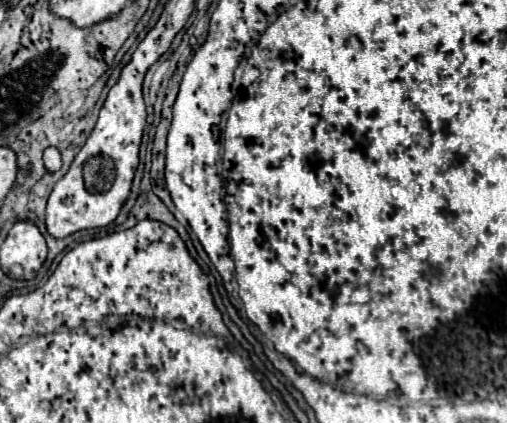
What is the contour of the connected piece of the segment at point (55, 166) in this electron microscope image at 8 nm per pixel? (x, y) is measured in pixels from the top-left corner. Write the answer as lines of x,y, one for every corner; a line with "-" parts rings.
48,147
48,149
44,151
44,165
46,165
46,169
48,169
50,173
58,171
58,169
62,167
60,151
58,151
58,149
54,149
54,147

